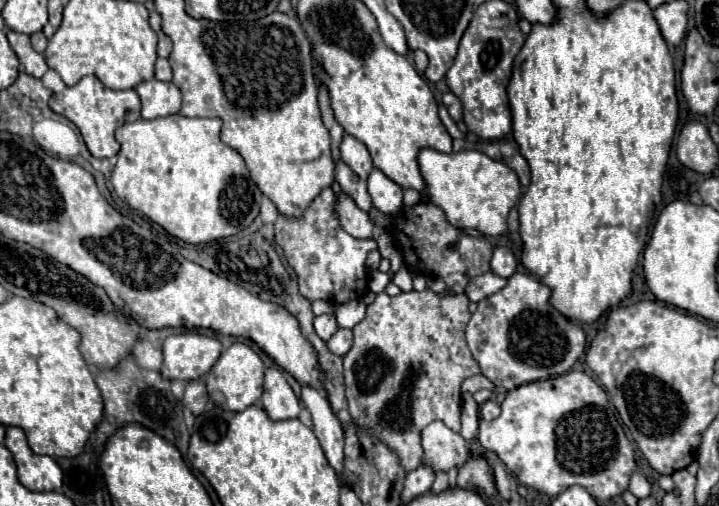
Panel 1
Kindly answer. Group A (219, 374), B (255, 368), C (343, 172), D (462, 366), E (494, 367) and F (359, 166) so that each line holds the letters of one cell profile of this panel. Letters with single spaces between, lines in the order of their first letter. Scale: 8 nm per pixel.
A B
C
D
E
F

